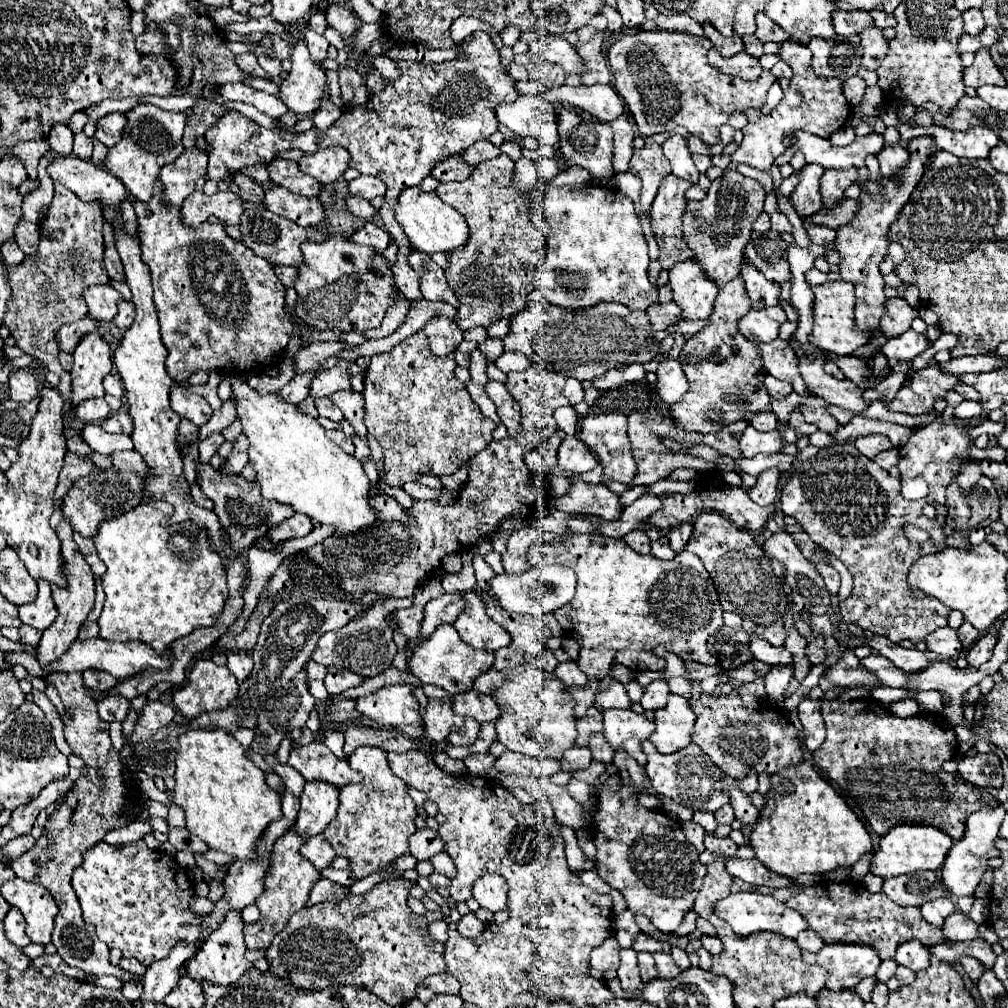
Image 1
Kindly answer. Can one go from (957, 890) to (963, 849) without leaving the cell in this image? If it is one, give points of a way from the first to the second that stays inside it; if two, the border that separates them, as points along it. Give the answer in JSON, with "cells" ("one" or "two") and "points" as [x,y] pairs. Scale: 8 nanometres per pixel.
{"cells":"one","points":[[956,870]]}

